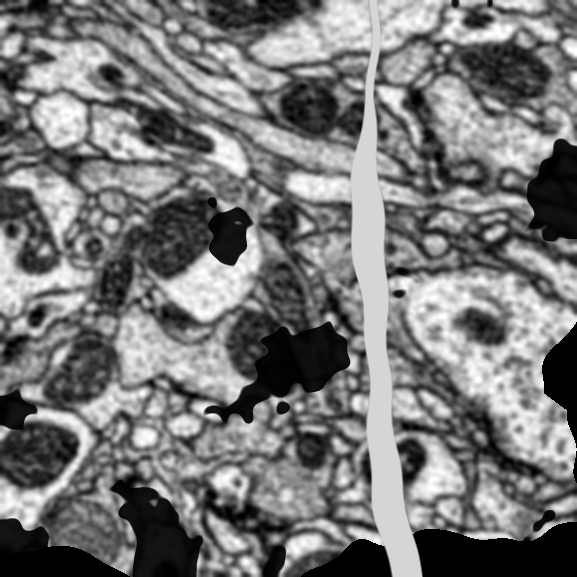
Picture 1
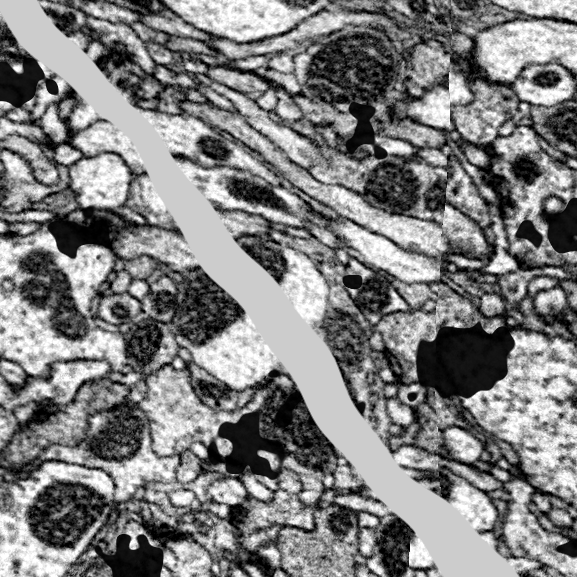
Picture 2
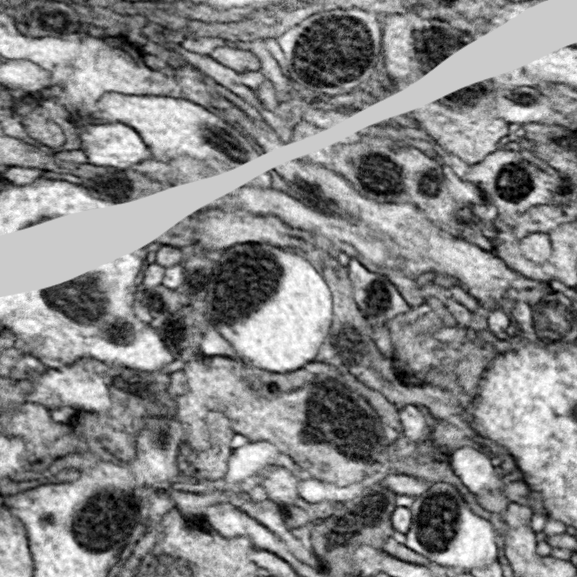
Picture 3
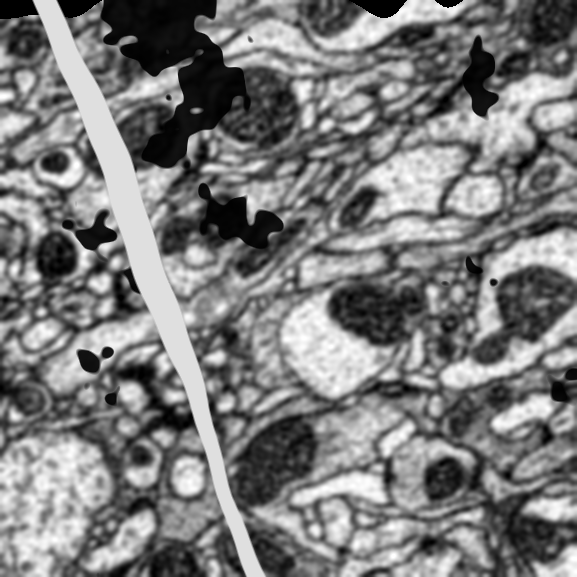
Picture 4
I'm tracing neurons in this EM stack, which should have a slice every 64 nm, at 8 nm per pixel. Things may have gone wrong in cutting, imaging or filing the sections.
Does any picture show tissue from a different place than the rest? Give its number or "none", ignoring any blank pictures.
none

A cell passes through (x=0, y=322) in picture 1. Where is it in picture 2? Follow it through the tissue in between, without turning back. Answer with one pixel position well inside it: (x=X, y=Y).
(x=9, y=370)

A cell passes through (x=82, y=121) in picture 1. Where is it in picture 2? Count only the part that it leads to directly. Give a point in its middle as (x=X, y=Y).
(x=104, y=182)

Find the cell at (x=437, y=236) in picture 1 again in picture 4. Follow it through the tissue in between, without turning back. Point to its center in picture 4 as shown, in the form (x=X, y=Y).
(x=86, y=397)

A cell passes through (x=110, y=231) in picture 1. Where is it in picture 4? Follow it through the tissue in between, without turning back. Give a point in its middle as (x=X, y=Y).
(x=436, y=299)

